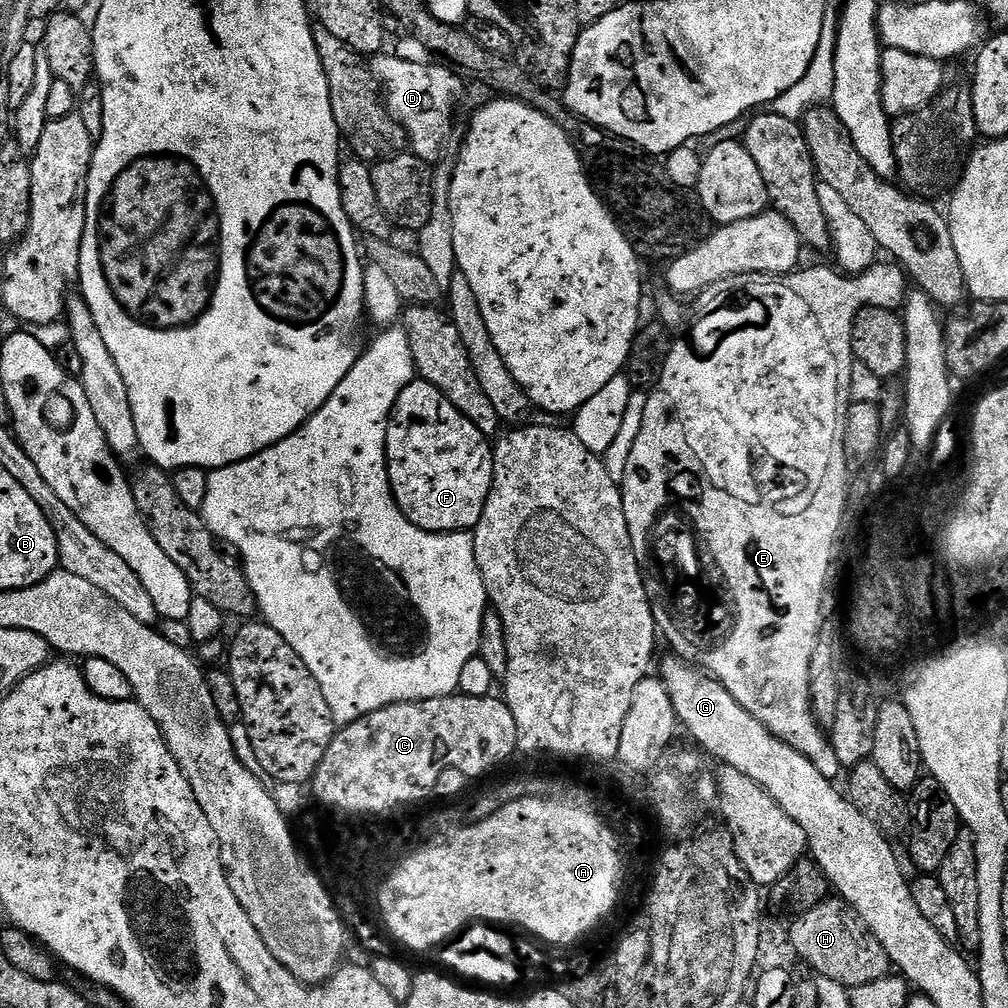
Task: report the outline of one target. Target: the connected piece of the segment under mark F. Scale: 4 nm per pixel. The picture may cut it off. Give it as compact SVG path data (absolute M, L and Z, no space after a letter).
M417 378L408 383L402 394L398 394L392 417L388 419L386 454L392 493L410 523L424 532L475 529L482 518L494 478L494 448L489 437L484 436L482 430L478 430L478 426L462 415L438 389L430 386L430 382Z

